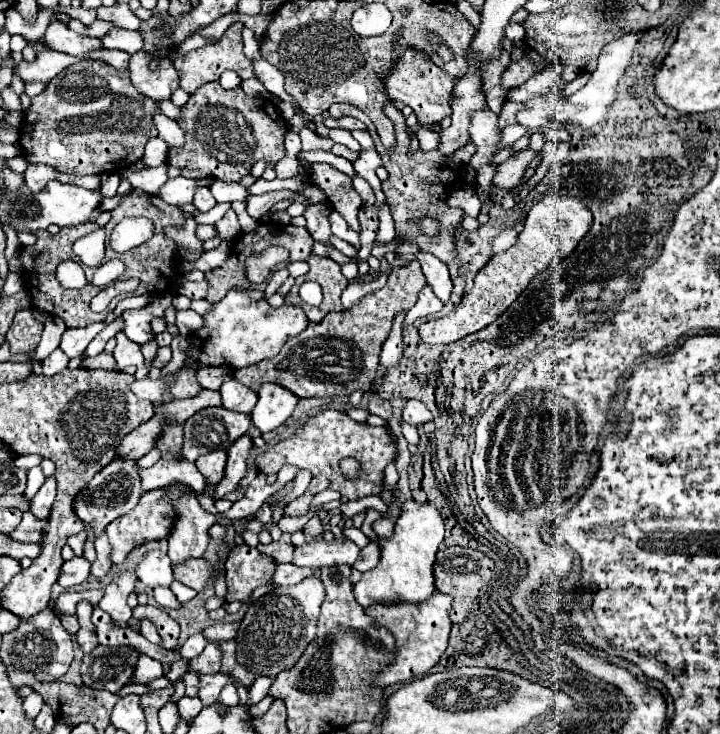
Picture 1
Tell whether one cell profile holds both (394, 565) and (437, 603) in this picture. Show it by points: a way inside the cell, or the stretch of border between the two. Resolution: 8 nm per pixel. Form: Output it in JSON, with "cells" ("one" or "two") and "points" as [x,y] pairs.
{"cells":"two","points":[[364,607],[379,603],[385,604],[398,602],[425,602],[427,600],[427,597],[430,597],[434,592],[437,591]]}

